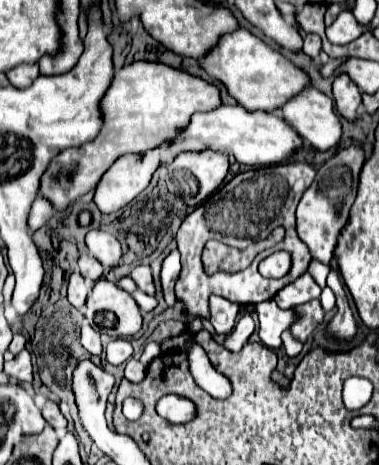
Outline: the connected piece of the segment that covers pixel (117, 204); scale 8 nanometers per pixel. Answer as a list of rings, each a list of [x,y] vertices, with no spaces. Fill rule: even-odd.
[[[158,153],[122,155],[100,179],[94,193],[94,203],[102,213],[114,213],[140,195],[158,167]]]

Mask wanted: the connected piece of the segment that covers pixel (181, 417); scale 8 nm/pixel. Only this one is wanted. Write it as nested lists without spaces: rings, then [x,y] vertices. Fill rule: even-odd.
[[[166,395],[158,401],[158,407],[156,407],[158,415],[168,419],[170,423],[188,423],[192,421],[196,415],[198,415],[198,409],[196,405],[186,399],[186,397],[180,397],[180,395]]]

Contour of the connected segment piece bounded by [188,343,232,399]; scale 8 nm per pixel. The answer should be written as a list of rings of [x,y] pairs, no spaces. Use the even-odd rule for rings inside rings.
[[[192,345],[188,349],[188,361],[190,361],[190,373],[198,387],[202,387],[206,393],[210,393],[214,399],[226,399],[232,395],[232,381],[226,373],[218,371],[204,349],[200,345]]]

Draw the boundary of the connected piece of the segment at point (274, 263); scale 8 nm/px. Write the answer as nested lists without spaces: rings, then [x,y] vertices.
[[[280,251],[280,253],[272,253],[270,257],[266,257],[262,263],[260,263],[260,273],[264,277],[282,277],[288,273],[288,267],[290,267],[290,257]]]

